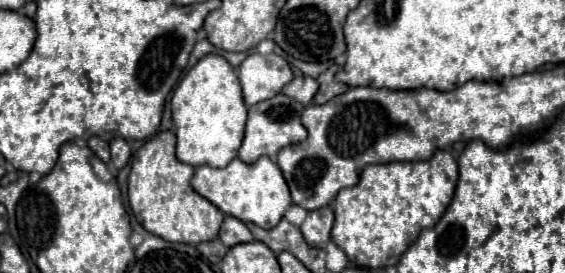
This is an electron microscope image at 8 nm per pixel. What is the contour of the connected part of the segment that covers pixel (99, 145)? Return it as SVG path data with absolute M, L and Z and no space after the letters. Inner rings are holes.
M92 136L90 140L88 140L88 148L100 158L100 160L104 160L106 164L110 162L110 150L108 150L108 142L104 142L102 138L98 138L98 136Z

